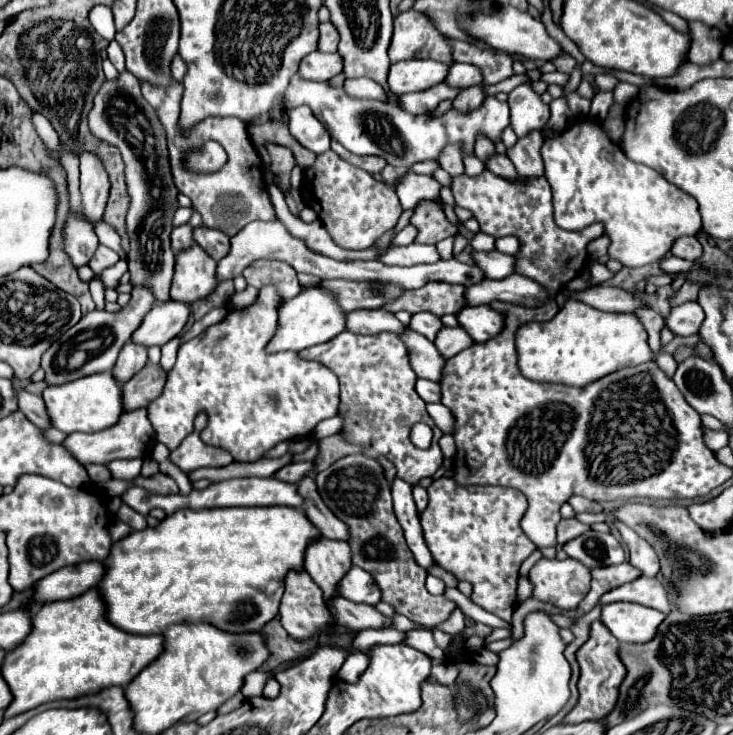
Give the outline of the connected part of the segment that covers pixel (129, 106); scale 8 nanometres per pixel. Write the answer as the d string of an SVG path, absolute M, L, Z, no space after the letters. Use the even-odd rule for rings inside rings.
M130 71L120 73L116 81L106 81L100 87L94 99L94 109L88 115L88 127L94 137L118 147L126 163L126 183L132 199L126 217L130 235L128 269L132 275L132 285L150 283L156 301L168 301L176 259L170 247L170 233L172 215L178 207L178 189L174 187L170 175L164 127L160 125L154 109L142 97L140 83Z

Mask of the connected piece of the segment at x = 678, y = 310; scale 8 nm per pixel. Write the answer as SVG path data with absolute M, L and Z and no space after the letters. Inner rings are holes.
M684 303L684 305L678 305L670 311L668 327L678 335L688 337L688 335L698 333L704 319L706 319L706 315L698 303Z

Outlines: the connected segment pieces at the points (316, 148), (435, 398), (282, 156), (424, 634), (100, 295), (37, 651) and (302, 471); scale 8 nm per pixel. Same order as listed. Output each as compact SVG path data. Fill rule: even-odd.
M294 107L288 113L288 125L290 133L310 151L324 153L330 149L330 135L322 123L318 123L318 117L310 113L308 107Z
M418 379L416 383L416 391L418 395L426 401L426 403L440 403L440 385L428 379Z
M266 143L266 151L270 155L270 171L280 179L280 185L284 189L290 187L290 171L296 167L294 155L288 147L276 145L276 143Z
M411 630L406 632L404 644L425 653L432 659L443 659L444 651L440 649L429 630Z
M93 279L89 283L89 290L96 304L96 309L102 310L105 307L104 291L105 287L101 279Z
M96 589L86 591L74 599L54 601L44 605L32 617L32 631L28 637L6 655L2 663L2 677L12 691L12 703L4 711L4 719L30 711L42 703L58 699L76 699L82 695L96 695L102 687L126 687L146 665L150 665L162 653L162 635L128 635L106 621L106 609Z
M288 463L288 465L284 465L280 471L276 471L274 477L280 479L280 481L284 481L284 483L296 483L296 481L302 479L308 471L310 471L310 463Z

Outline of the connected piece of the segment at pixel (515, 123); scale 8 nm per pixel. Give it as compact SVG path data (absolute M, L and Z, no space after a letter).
M518 85L508 93L508 105L512 113L512 129L518 137L530 131L542 131L550 121L550 107L542 103L540 95L530 85Z

